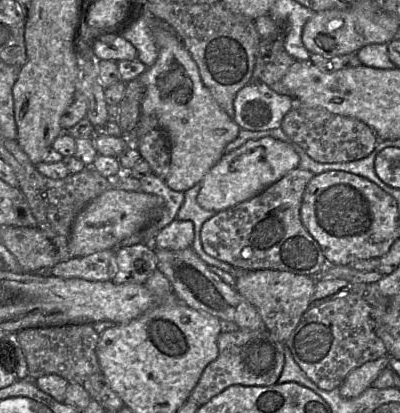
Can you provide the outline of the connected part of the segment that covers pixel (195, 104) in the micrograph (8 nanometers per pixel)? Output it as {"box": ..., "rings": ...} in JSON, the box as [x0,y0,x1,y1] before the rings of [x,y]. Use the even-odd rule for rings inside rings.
{"box":[139,26,241,192],"rings":[[[156,26],[153,35],[158,58],[139,76],[146,87],[141,115],[154,116],[167,136],[171,161],[164,182],[175,191],[185,192],[201,182],[220,161],[225,147],[238,136],[241,128],[215,101],[178,36],[166,26]]]}

